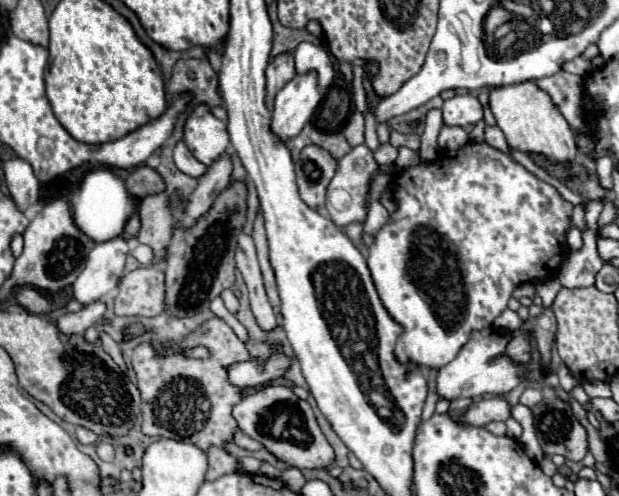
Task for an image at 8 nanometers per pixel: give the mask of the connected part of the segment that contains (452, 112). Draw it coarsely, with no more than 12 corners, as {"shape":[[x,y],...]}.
{"shape":[[477,96],[443,104],[445,126],[475,126],[483,118]]}

